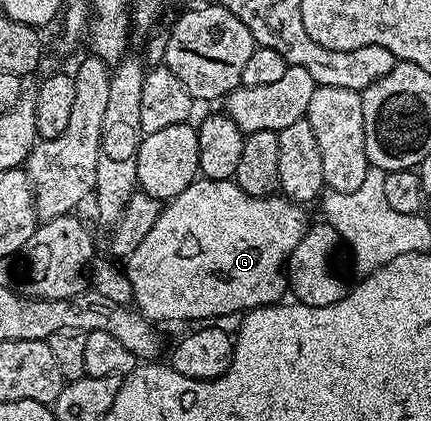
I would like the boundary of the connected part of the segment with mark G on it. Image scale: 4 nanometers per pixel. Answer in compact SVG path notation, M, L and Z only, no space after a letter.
M199 177L191 186L184 188L184 192L180 192L180 196L169 199L163 205L156 224L152 224L152 229L148 231L148 236L144 236L143 242L136 247L136 252L132 252L129 258L125 259L124 271L132 284L133 305L139 314L143 314L145 318L149 318L155 324L161 324L162 321L198 324L203 320L216 320L221 314L249 312L258 306L272 306L281 303L288 294L288 279L284 273L286 259L290 257L292 248L296 248L296 244L300 244L308 225L308 219L302 210L305 209L299 203L292 202L285 196L253 198L232 180L212 180Z

